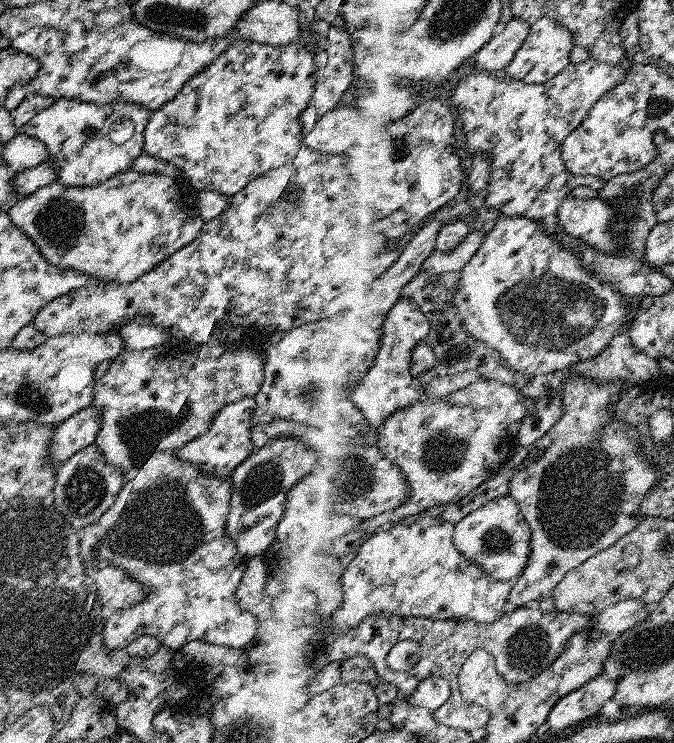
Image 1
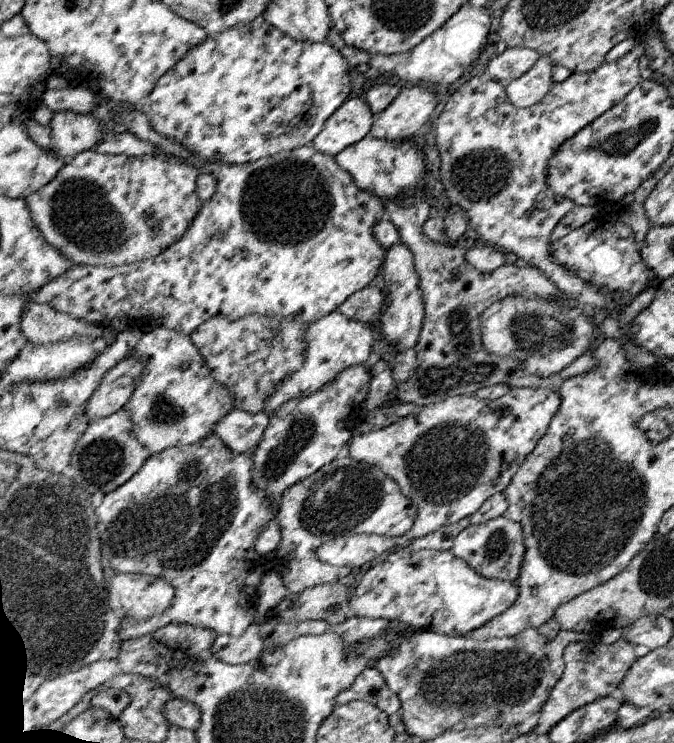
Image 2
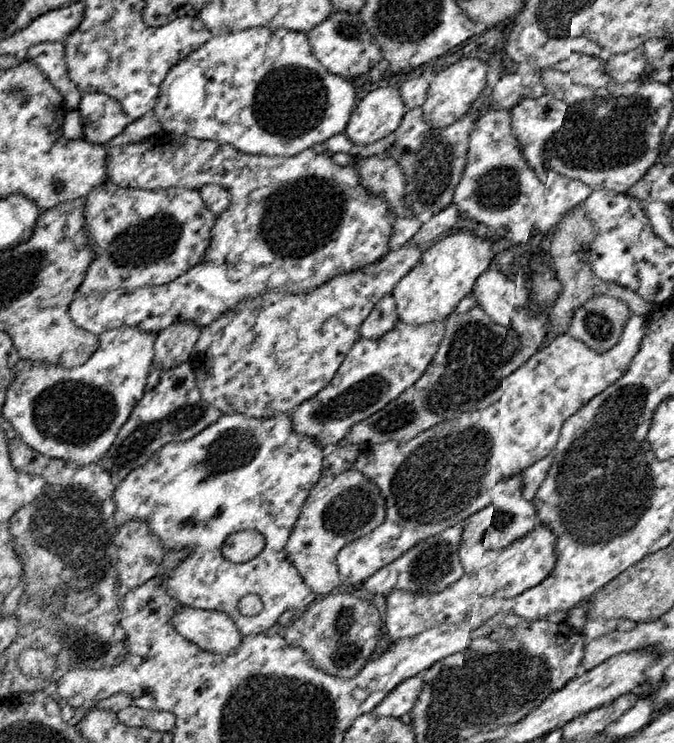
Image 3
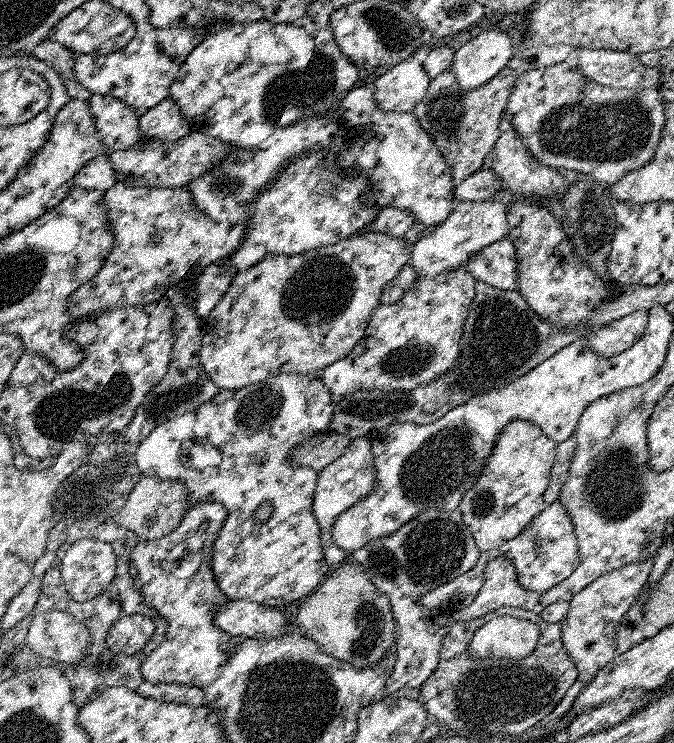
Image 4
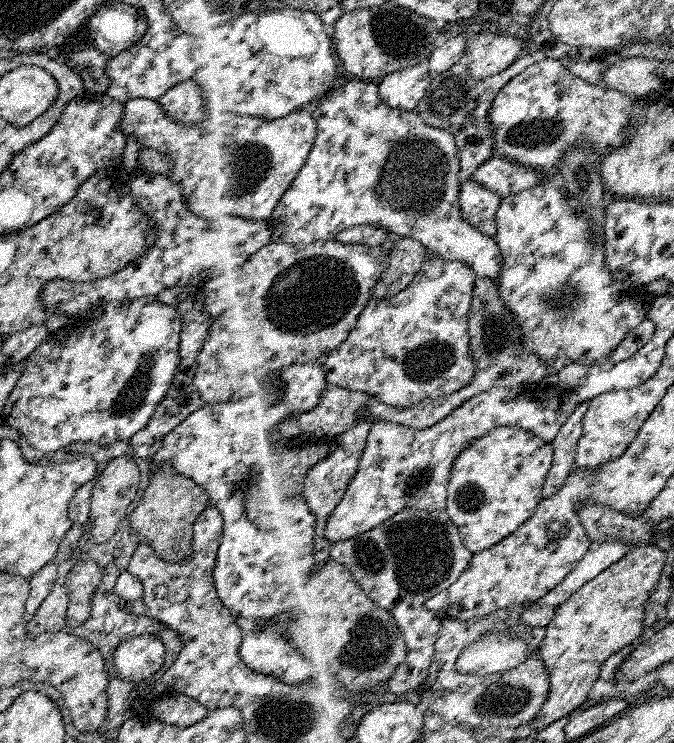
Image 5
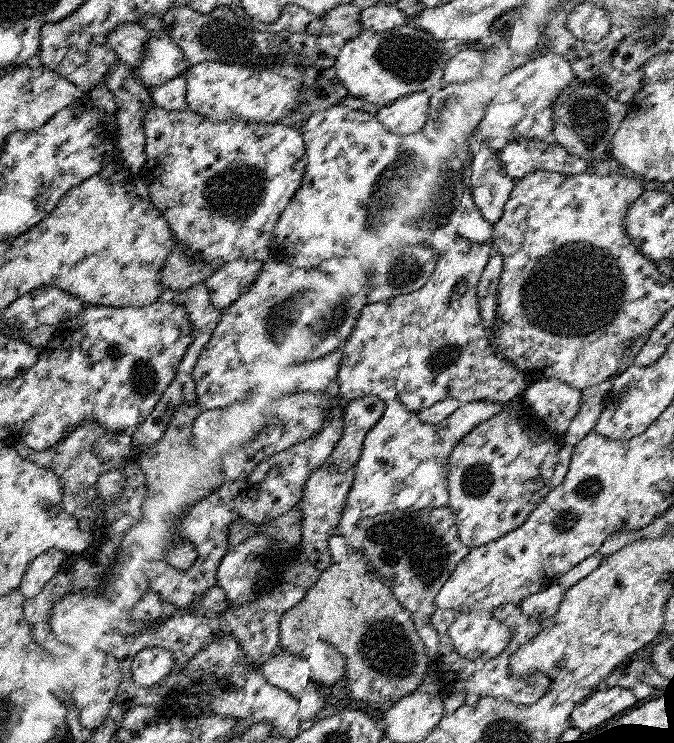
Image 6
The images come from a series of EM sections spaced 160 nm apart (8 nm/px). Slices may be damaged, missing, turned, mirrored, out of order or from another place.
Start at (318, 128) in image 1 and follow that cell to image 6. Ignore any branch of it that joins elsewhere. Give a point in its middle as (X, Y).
(406, 116)

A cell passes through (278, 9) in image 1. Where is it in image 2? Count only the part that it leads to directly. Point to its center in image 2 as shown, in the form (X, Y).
(300, 11)

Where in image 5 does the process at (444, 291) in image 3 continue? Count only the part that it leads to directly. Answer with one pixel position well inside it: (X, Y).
(480, 204)

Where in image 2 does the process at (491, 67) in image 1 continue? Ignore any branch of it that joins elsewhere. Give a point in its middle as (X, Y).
(516, 62)

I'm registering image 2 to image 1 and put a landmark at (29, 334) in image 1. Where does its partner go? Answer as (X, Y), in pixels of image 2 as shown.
(35, 315)

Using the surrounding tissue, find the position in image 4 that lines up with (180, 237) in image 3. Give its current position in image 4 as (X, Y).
(175, 238)

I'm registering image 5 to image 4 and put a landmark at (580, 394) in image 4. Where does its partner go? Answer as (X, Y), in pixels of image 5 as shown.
(573, 397)

